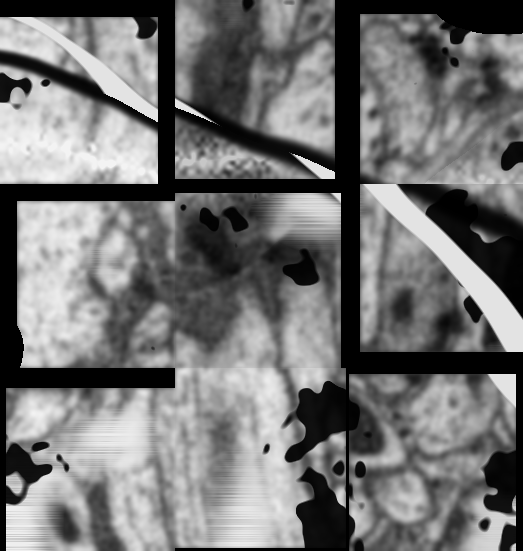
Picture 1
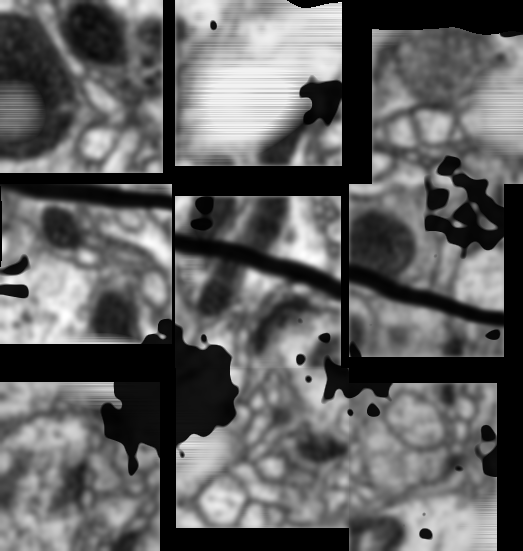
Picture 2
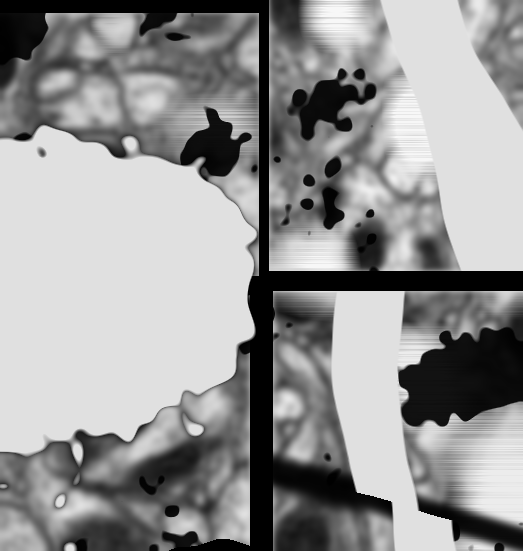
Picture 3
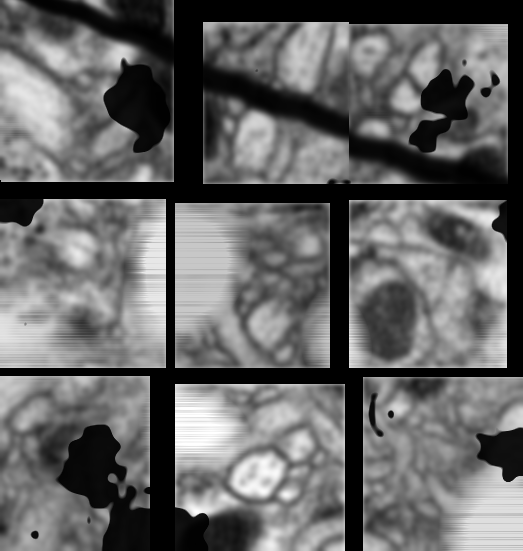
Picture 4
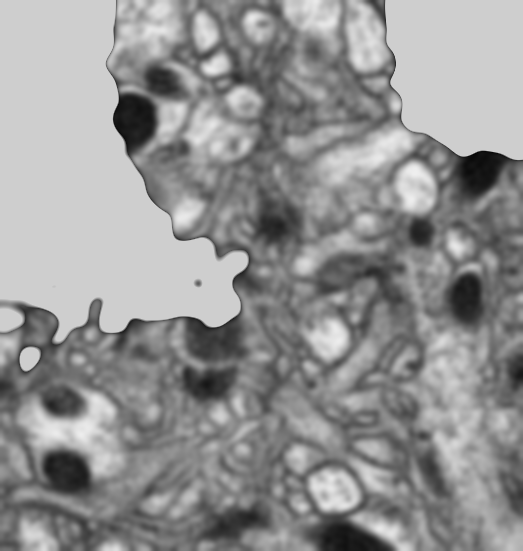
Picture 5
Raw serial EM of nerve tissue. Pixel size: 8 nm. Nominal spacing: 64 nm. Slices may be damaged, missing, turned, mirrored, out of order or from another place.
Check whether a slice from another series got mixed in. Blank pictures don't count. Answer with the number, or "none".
1

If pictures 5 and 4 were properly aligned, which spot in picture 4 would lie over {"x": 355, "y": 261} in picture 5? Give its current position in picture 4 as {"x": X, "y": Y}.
{"x": 256, "y": 238}

